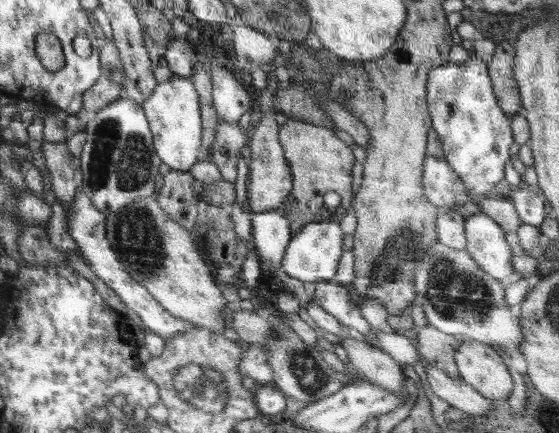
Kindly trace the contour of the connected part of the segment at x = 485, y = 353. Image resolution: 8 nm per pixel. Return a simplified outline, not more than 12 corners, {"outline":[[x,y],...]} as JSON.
{"outline":[[464,339],[460,379],[493,401],[511,395],[508,364],[490,345]]}

